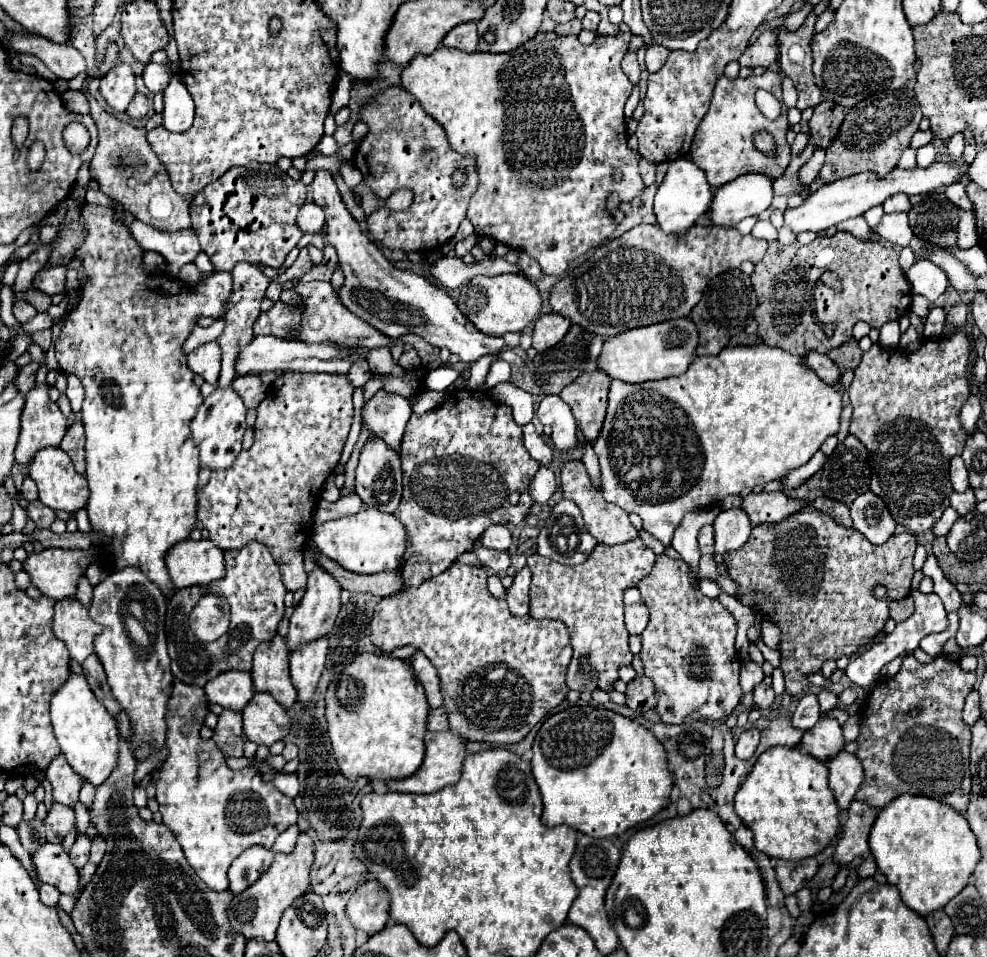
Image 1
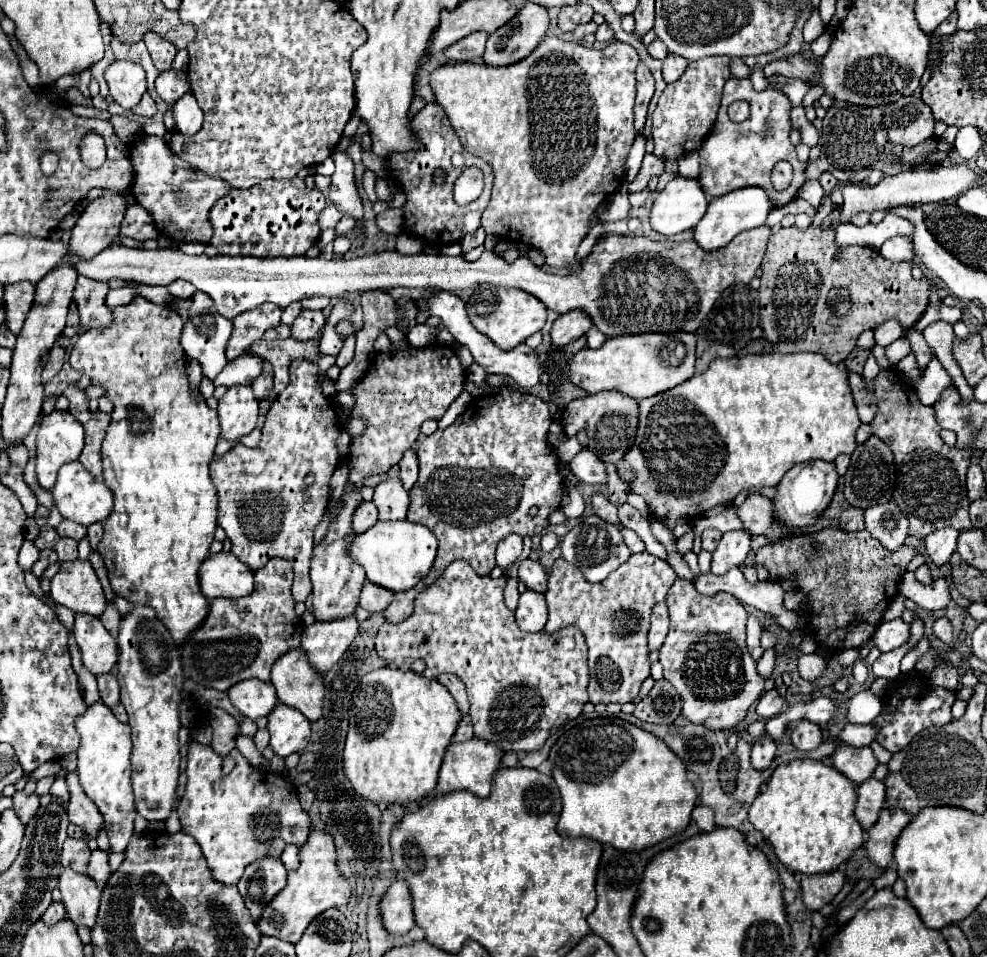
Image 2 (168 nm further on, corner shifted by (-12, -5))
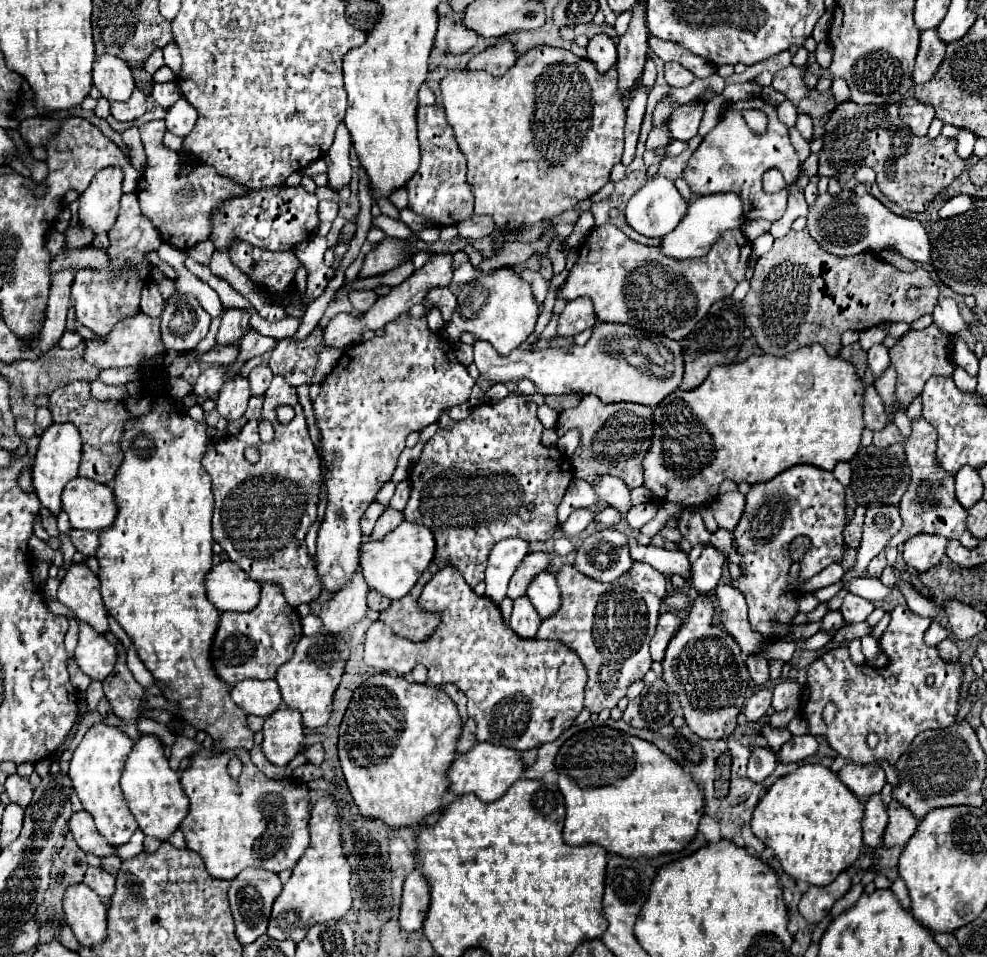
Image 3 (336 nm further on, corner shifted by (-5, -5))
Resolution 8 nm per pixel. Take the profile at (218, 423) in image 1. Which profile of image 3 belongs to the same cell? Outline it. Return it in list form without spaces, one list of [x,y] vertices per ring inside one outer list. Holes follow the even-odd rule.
[[[236,376],[220,388],[216,410],[226,420],[236,420],[236,418],[244,416],[244,410],[248,406],[248,398],[250,398],[248,380],[244,376]]]

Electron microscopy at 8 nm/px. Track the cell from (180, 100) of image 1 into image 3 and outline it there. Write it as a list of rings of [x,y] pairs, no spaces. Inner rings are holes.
[[[180,98],[166,114],[168,132],[182,136],[182,138],[192,132],[194,122],[196,122],[196,110],[184,98]]]

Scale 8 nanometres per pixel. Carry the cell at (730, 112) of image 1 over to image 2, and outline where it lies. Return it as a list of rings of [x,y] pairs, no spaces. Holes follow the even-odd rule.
[[[729,78],[723,88],[723,102],[721,102],[715,128],[711,136],[705,138],[699,150],[699,158],[701,158],[699,182],[703,190],[707,190],[711,198],[717,198],[737,188],[763,186],[775,206],[783,206],[791,202],[797,196],[797,190],[801,188],[801,184],[805,182],[805,176],[803,176],[805,164],[797,160],[795,148],[789,142],[789,132],[791,132],[789,112],[791,112],[791,102],[777,86],[769,86],[763,92],[757,92],[751,80]],[[735,100],[751,102],[751,116],[745,122],[731,122],[727,116],[727,106]],[[779,160],[787,160],[793,166],[793,182],[785,190],[775,190],[771,182],[771,170]]]

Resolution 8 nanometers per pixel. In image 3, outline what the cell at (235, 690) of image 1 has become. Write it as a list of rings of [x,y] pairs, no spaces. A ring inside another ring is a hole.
[[[247,679],[232,688],[232,700],[248,714],[270,716],[282,704],[276,680]]]

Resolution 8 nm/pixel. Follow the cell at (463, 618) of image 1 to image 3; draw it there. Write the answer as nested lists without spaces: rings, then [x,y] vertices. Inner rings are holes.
[[[448,566],[440,570],[430,584],[426,584],[420,606],[426,612],[440,614],[438,630],[424,642],[410,642],[406,638],[396,636],[382,622],[374,622],[366,634],[366,650],[364,662],[380,672],[394,672],[398,676],[406,676],[416,664],[424,664],[428,668],[429,686],[454,684],[468,698],[468,714],[476,720],[476,738],[478,742],[490,742],[514,750],[530,750],[538,748],[546,742],[556,740],[564,730],[568,730],[576,716],[582,712],[584,704],[584,686],[586,686],[586,670],[578,656],[562,646],[562,642],[554,640],[524,640],[516,636],[508,624],[504,622],[498,606],[488,602],[486,596],[476,596],[470,586],[466,586],[464,578]]]

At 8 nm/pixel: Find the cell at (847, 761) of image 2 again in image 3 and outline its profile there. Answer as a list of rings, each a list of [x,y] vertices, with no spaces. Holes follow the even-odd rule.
[[[848,762],[838,772],[838,776],[858,798],[870,798],[872,794],[880,794],[886,784],[886,774],[882,766],[858,766],[854,762]]]

